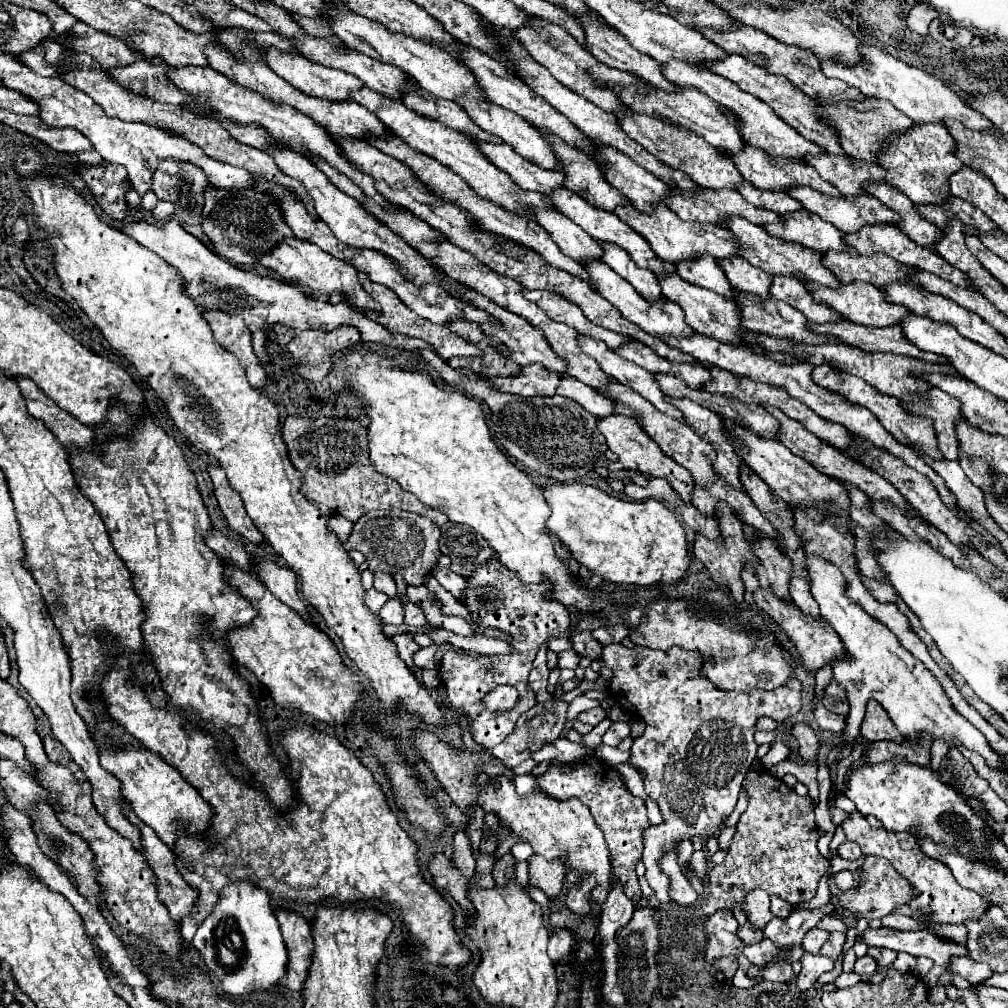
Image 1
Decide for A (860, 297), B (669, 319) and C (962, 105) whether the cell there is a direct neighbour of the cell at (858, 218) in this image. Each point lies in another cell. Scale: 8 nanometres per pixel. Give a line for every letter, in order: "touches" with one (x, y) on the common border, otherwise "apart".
A: apart
B: apart
C: apart

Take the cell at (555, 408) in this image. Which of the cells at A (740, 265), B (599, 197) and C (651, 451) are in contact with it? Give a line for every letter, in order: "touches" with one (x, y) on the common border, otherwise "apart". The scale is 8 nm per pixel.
A: apart
B: apart
C: touches (602, 434)

